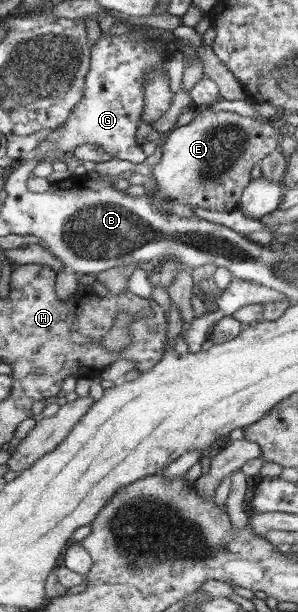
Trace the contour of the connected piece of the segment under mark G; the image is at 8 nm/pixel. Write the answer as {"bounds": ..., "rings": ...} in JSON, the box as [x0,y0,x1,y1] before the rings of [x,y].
{"bounds":[34,34,169,164],"rings":[[[101,34],[101,38],[97,40],[97,44],[95,46],[90,46],[90,68],[88,72],[88,76],[86,77],[86,89],[83,94],[82,101],[79,102],[77,106],[75,106],[73,112],[70,114],[70,118],[67,118],[67,121],[64,122],[63,125],[60,125],[57,129],[54,129],[54,132],[51,132],[37,148],[35,148],[34,156],[37,158],[43,157],[43,153],[47,151],[47,149],[53,149],[53,151],[57,151],[59,154],[65,154],[66,152],[75,152],[75,148],[80,148],[83,144],[87,143],[89,146],[101,145],[103,150],[107,151],[107,153],[111,153],[113,158],[118,158],[121,160],[128,160],[129,162],[133,162],[133,164],[143,164],[146,162],[147,156],[143,149],[137,145],[137,138],[135,137],[135,132],[139,126],[139,120],[142,118],[142,113],[145,112],[146,100],[145,100],[145,91],[142,90],[143,85],[143,75],[145,75],[145,69],[151,69],[151,67],[155,67],[155,65],[163,65],[163,69],[165,68],[165,63],[169,60],[169,54],[163,54],[163,52],[159,52],[154,47],[155,39],[147,40],[147,42],[143,42],[143,40],[137,40],[133,38],[131,34],[113,34],[113,36],[109,36],[109,34]]]}

